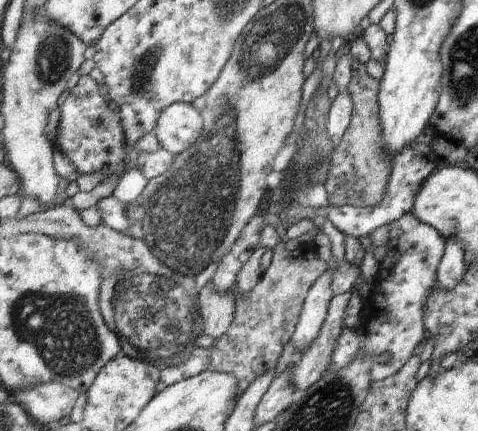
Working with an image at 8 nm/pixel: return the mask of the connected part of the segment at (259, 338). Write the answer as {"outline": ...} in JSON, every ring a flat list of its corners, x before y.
{"outline":[[282,242,273,248,273,258,268,269,262,273,256,286,247,293,235,294,235,312,230,327,218,340,215,347,210,349,211,367,216,372,228,372,235,375,239,383,237,397,260,375,266,368,276,367,277,359,284,349,284,345,291,340,295,330,306,294,309,287,328,270,327,261,318,259,314,242,303,242,295,248,288,250]]}

